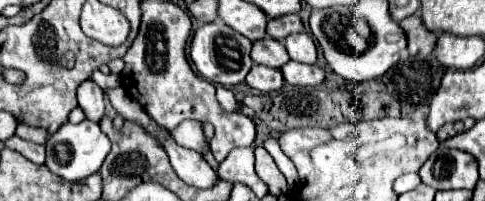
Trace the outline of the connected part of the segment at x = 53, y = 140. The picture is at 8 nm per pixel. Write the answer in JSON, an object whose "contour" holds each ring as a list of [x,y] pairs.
{"contour":[[[84,120],[80,124],[66,122],[58,132],[54,132],[48,138],[48,142],[46,142],[46,162],[44,164],[52,170],[52,174],[60,176],[62,180],[78,182],[78,180],[84,180],[86,176],[98,172],[104,158],[108,156],[108,152],[110,152],[110,140],[100,130],[100,124],[94,124],[90,120]]]}

